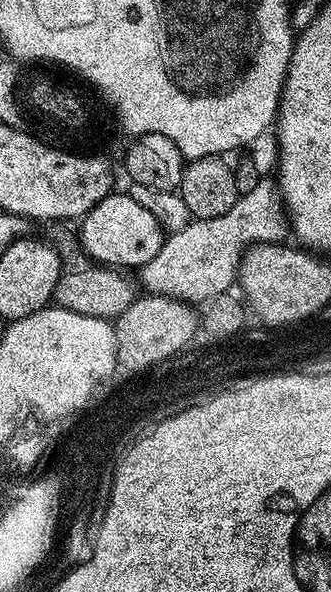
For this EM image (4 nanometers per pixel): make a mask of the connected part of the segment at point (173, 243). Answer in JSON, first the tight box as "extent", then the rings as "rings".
{"extent":[141,183,278,303],"rings":[[[261,183],[239,196],[219,218],[195,220],[163,240],[156,259],[141,270],[142,285],[147,294],[181,303],[205,303],[227,292],[235,284],[238,262],[251,243],[274,243],[278,237],[278,217],[274,214],[275,192]]]}

